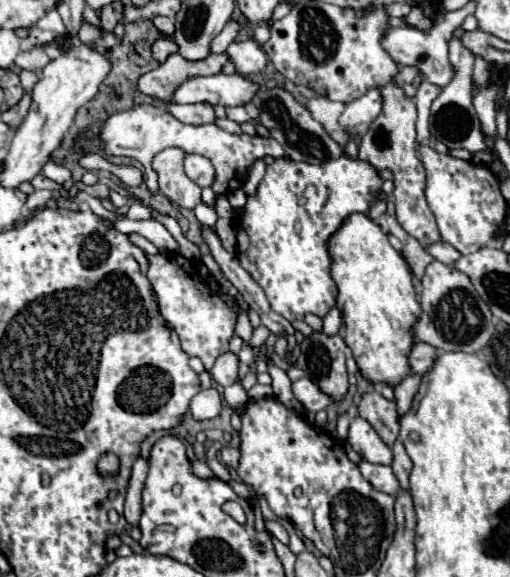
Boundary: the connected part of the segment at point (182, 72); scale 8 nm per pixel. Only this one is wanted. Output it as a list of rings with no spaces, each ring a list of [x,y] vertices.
[[[225,52],[209,54],[205,60],[199,60],[199,62],[181,60],[179,54],[171,54],[159,68],[155,68],[139,78],[139,90],[147,96],[157,96],[163,102],[171,102],[175,90],[185,80],[195,78],[195,76],[219,74],[227,60],[229,60],[229,56]]]

